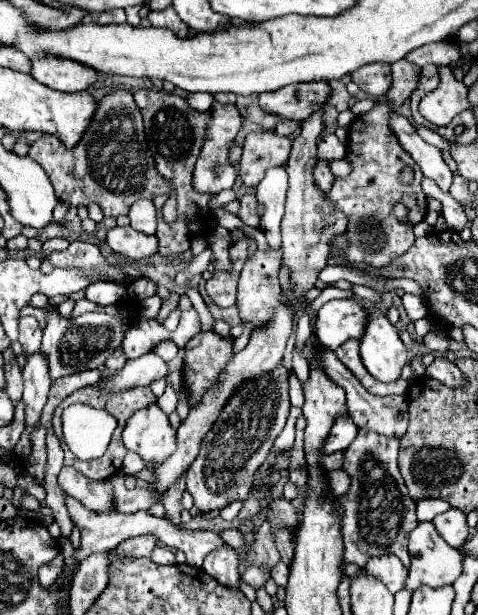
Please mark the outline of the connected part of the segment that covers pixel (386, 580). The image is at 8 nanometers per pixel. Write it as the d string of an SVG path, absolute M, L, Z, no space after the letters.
M387 554L387 556L377 556L373 560L367 562L365 570L369 574L373 574L375 578L381 578L381 582L389 588L389 592L397 594L399 590L405 588L405 580L409 576L409 570L401 564L401 560L393 554Z

